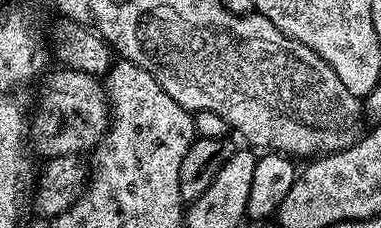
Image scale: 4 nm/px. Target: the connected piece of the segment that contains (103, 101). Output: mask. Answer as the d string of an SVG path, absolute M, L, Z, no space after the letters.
M68 66L62 67L62 72L53 72L50 71L48 73L49 76L49 85L45 88L45 109L42 110L41 113L38 114L37 117L32 117L31 120L31 140L37 143L37 148L42 152L42 157L48 158L51 156L75 156L81 153L84 153L84 148L86 150L92 150L97 147L97 144L104 137L105 130L109 126L109 122L111 119L111 109L109 106L109 97L103 87L102 81L95 76L88 76L87 74L83 74L82 72L76 72L73 68Z

